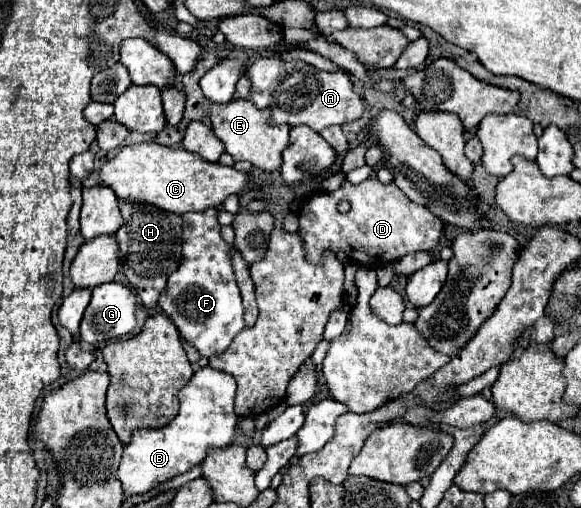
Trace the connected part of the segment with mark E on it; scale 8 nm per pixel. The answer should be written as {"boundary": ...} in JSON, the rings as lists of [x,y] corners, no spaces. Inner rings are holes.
{"boundary":[[[232,100],[228,104],[212,104],[210,120],[214,134],[224,142],[226,152],[236,160],[248,160],[264,172],[280,170],[282,150],[288,146],[288,126],[268,126],[270,112],[258,110],[250,100]]]}

